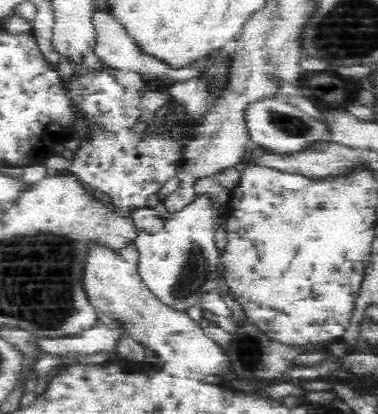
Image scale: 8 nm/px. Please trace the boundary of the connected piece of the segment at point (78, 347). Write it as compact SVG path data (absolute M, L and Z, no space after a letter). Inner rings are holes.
M101 319L92 329L84 331L84 334L78 335L76 338L57 341L38 338L37 343L44 354L87 355L115 351L116 340L120 339L120 336L121 333L117 331L117 328Z

